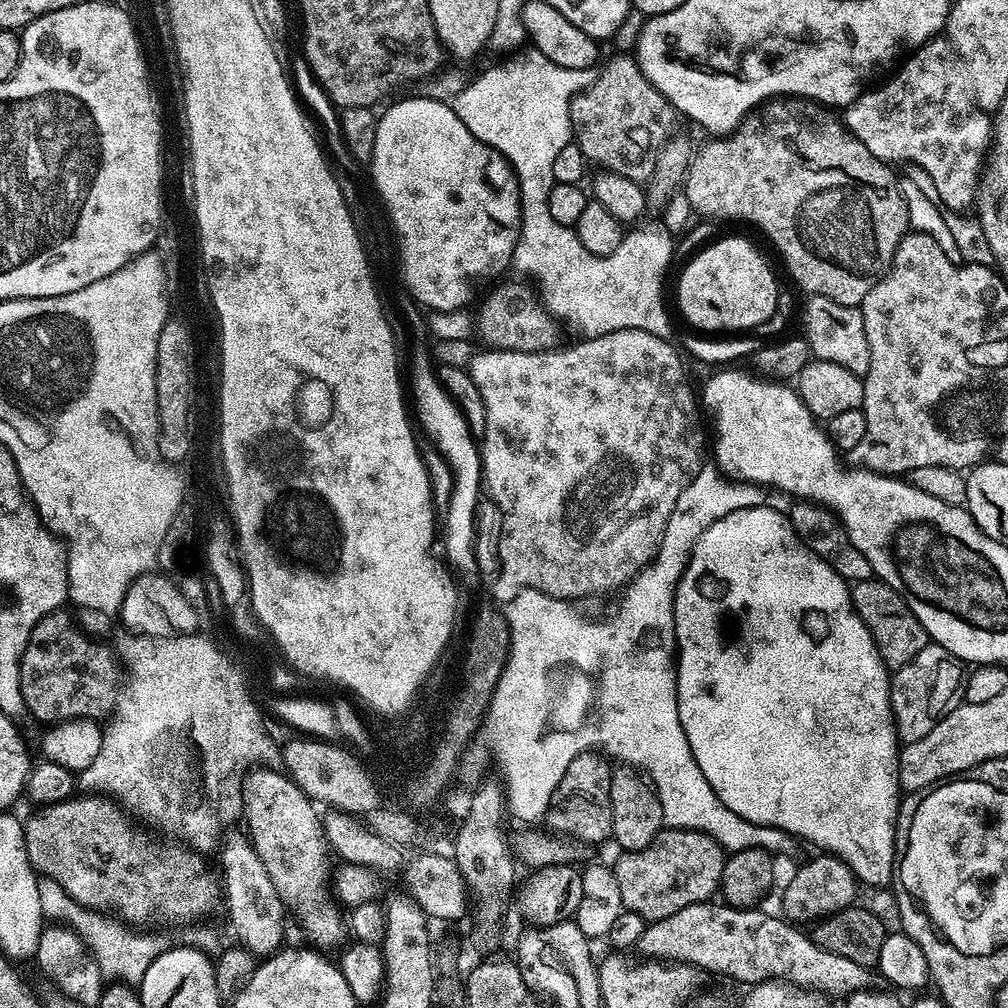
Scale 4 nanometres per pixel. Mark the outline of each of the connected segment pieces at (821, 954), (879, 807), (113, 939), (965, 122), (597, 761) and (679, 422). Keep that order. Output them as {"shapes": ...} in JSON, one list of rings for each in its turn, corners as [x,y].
{"shapes":[[[[723,902],[691,904],[678,910],[678,914],[670,914],[670,918],[651,921],[644,929],[638,948],[648,958],[690,964],[708,972],[729,972],[733,981],[743,985],[779,980],[792,972],[793,983],[827,990],[833,997],[844,998],[873,983],[873,973],[869,969],[860,968],[858,962],[850,962],[850,958],[822,950],[812,941],[811,935],[804,933],[803,936],[795,923],[760,911],[730,908]]],[[[767,503],[759,504],[756,508],[743,508],[742,510],[734,510],[730,514],[726,514],[726,518],[718,518],[718,522],[714,522],[714,526],[710,526],[710,530],[706,530],[702,534],[702,538],[698,538],[698,542],[692,551],[692,557],[688,560],[688,564],[684,568],[682,578],[676,587],[676,593],[672,599],[672,618],[674,620],[674,634],[676,635],[676,697],[678,698],[678,718],[682,730],[686,730],[686,742],[690,742],[690,750],[694,754],[694,758],[698,762],[698,770],[702,770],[702,774],[706,778],[706,782],[710,782],[710,786],[716,792],[716,797],[721,800],[726,806],[730,806],[730,810],[734,810],[734,814],[738,814],[742,818],[746,818],[746,822],[754,822],[762,826],[770,826],[777,828],[783,832],[787,832],[793,838],[799,838],[801,841],[809,840],[812,844],[817,844],[817,849],[823,850],[825,853],[837,856],[842,862],[846,862],[852,867],[852,872],[856,875],[857,881],[861,885],[864,884],[884,884],[891,885],[894,879],[894,865],[898,860],[898,844],[896,848],[896,811],[900,808],[900,799],[902,793],[896,778],[896,765],[898,763],[898,737],[896,727],[892,723],[892,703],[888,697],[890,691],[890,672],[884,667],[880,661],[872,635],[862,622],[862,618],[856,616],[856,611],[852,609],[852,593],[850,591],[849,581],[844,580],[830,565],[827,560],[820,556],[812,549],[807,548],[801,541],[800,535],[794,530],[794,526],[789,522],[787,515],[783,511],[779,512],[776,508],[768,508]]],[[[60,887],[56,889],[56,912],[52,912],[48,918],[64,919],[73,929],[81,933],[88,948],[92,949],[92,955],[97,960],[103,977],[108,980],[118,979],[138,984],[154,958],[164,951],[164,945],[152,937],[155,935],[133,930],[113,917],[81,907]]],[[[947,38],[926,41],[908,58],[885,84],[880,84],[869,92],[868,89],[861,91],[860,95],[843,109],[842,123],[858,138],[858,142],[862,142],[862,146],[866,146],[866,150],[870,150],[870,154],[874,154],[874,158],[883,160],[889,166],[917,164],[928,175],[933,188],[931,191],[944,208],[946,206],[960,212],[971,204],[973,207],[978,200],[982,173],[994,143],[992,116],[976,105],[976,98],[966,75],[966,65]]],[[[595,751],[584,752],[581,756],[576,756],[574,762],[566,767],[566,774],[562,774],[562,782],[552,792],[552,797],[548,803],[548,814],[546,824],[549,824],[561,837],[572,842],[581,840],[584,844],[600,844],[606,841],[612,834],[612,811],[610,810],[610,782],[612,781],[613,769],[608,768],[609,761],[603,755]]],[[[626,329],[602,334],[592,339],[581,339],[581,344],[573,348],[553,346],[542,352],[515,352],[514,350],[480,350],[472,359],[470,371],[478,394],[486,406],[486,426],[479,441],[480,460],[483,468],[483,487],[486,496],[500,507],[502,534],[500,543],[504,545],[504,556],[512,552],[512,572],[528,572],[528,580],[536,584],[534,590],[544,592],[559,600],[577,602],[583,596],[600,596],[603,592],[623,589],[638,575],[648,563],[656,559],[656,552],[666,530],[666,522],[678,502],[678,494],[705,467],[704,432],[700,429],[700,416],[696,413],[698,396],[692,393],[688,380],[684,377],[684,364],[680,356],[671,348],[669,341],[655,337],[646,330]]]]}

